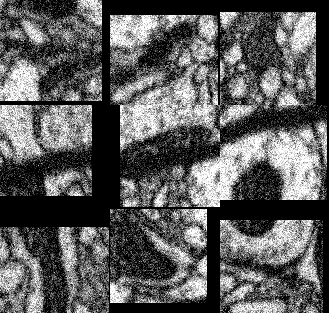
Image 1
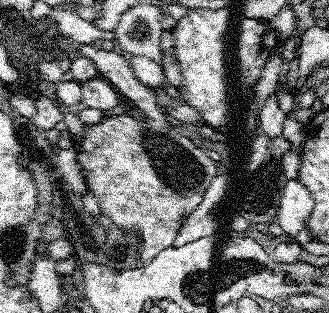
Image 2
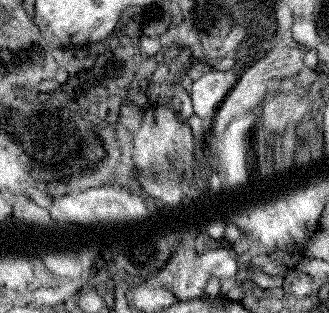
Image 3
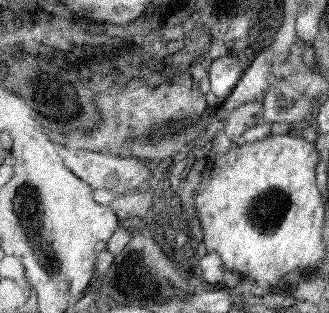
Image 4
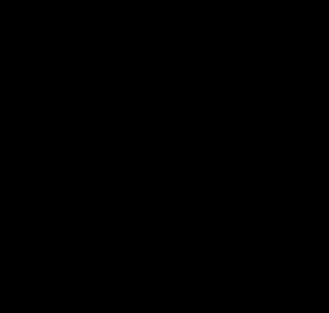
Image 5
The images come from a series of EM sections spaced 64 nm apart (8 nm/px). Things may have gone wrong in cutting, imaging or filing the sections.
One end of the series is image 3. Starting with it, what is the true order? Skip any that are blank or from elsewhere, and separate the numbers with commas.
3, 4, 2, 1

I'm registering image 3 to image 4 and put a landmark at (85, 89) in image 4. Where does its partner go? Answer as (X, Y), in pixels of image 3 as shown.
(85, 122)

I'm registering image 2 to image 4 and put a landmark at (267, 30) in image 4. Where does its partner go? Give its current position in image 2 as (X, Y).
(58, 39)

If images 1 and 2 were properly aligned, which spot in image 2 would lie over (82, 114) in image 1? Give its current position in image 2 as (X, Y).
(129, 214)

